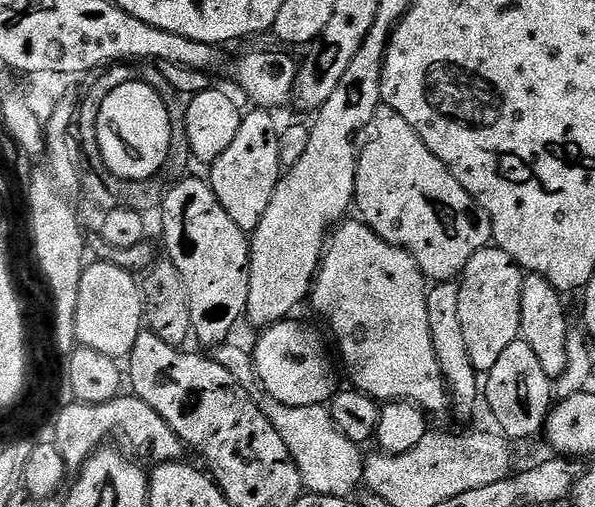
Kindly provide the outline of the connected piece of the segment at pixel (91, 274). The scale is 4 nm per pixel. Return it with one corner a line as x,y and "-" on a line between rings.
97,262
82,272
82,282
79,284
78,312
75,313
75,328
77,341
82,346
95,352
103,352
103,356
111,356
118,360
128,359
135,348
135,340
143,332
143,290
132,273
119,268
113,263

